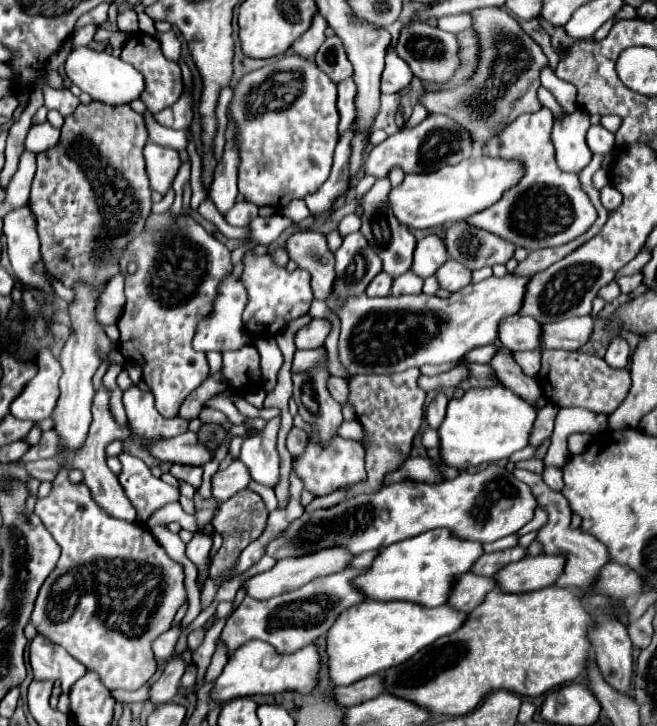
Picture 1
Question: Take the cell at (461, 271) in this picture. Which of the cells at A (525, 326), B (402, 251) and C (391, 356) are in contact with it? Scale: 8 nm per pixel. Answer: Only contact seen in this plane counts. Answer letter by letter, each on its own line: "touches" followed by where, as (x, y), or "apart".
A: apart
B: apart
C: touches (462, 289)

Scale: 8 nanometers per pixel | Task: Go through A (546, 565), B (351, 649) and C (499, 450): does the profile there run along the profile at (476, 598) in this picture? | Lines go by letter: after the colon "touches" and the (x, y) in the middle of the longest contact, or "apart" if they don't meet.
A: touches (498, 582)
B: touches (457, 608)
C: apart

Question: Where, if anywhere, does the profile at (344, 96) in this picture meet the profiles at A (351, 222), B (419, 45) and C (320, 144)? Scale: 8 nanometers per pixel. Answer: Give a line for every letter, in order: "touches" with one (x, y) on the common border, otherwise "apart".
A: apart
B: apart
C: touches (337, 109)

